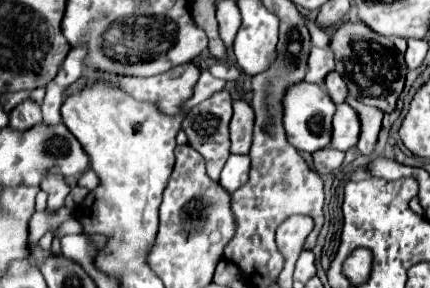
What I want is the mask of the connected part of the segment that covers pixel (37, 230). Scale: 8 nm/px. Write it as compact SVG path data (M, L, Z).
M61 208L57 214L49 214L47 210L41 212L41 214L33 214L31 220L29 220L29 240L31 242L39 242L39 238L49 232L49 230L55 230L61 222L65 222L69 218L69 210L67 208Z

